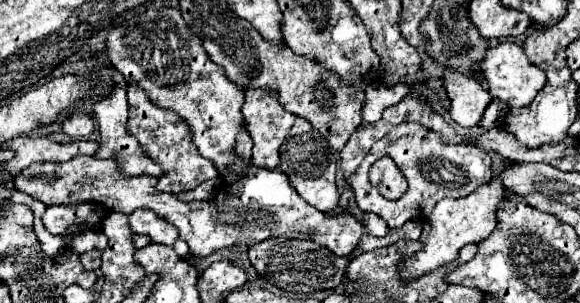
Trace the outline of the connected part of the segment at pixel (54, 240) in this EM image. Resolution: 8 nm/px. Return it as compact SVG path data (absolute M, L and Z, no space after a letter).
M34 220L34 232L38 236L38 242L40 242L44 254L58 254L64 248L64 238L48 234L48 230L42 224L42 220Z

